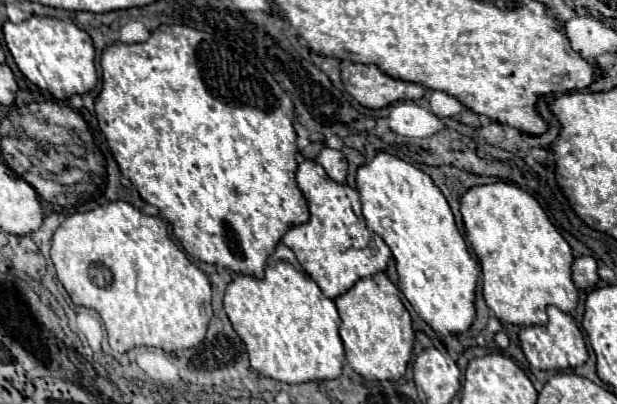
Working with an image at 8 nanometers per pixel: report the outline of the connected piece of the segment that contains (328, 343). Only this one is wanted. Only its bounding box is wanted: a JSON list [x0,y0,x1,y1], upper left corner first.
[224,243,344,383]

